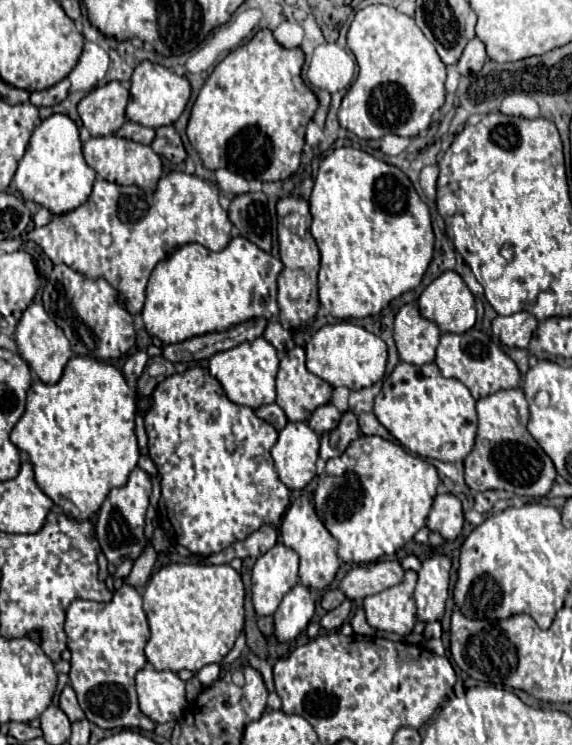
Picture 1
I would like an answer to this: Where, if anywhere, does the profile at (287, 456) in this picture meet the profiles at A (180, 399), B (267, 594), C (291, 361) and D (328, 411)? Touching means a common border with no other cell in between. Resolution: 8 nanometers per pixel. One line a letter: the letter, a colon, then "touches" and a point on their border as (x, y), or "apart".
A: touches (274, 465)
B: apart
C: touches (296, 421)
D: touches (312, 428)

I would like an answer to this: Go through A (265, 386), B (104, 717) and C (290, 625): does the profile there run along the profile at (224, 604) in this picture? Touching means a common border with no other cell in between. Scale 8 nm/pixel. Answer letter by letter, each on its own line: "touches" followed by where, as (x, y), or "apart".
A: apart
B: touches (147, 624)
C: apart

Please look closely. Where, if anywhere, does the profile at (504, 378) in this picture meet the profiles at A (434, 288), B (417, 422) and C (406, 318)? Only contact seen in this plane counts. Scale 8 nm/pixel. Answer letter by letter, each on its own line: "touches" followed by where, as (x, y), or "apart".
A: touches (459, 333)
B: touches (455, 379)
C: touches (436, 347)

